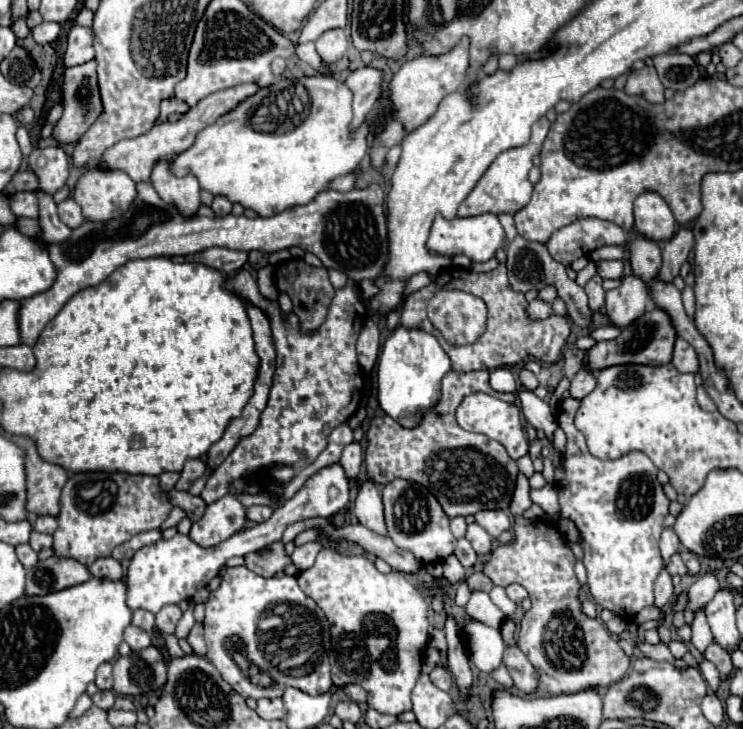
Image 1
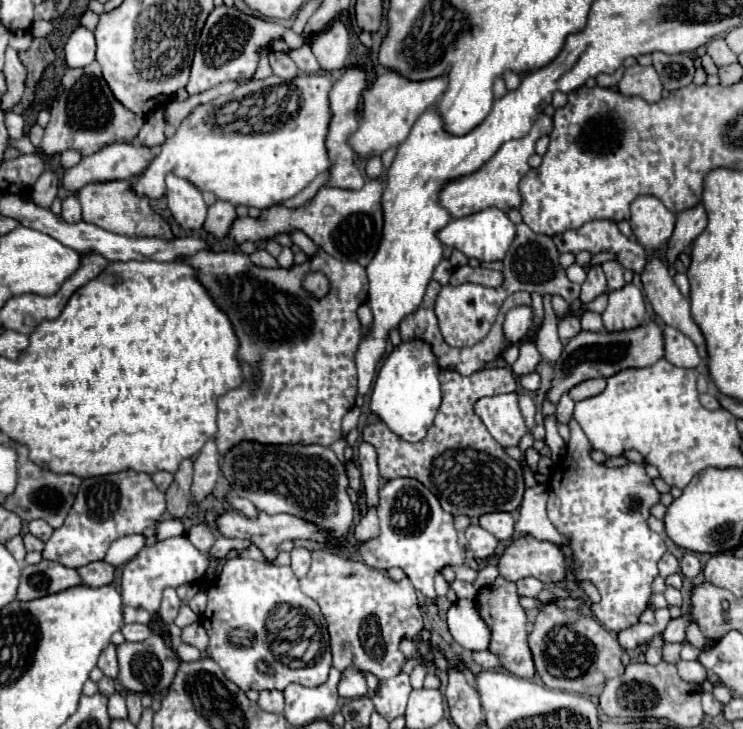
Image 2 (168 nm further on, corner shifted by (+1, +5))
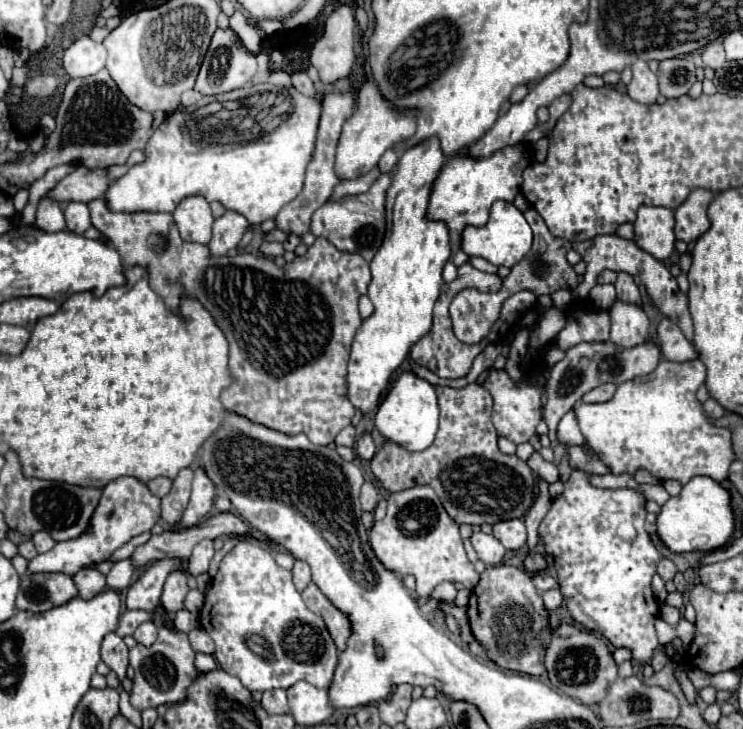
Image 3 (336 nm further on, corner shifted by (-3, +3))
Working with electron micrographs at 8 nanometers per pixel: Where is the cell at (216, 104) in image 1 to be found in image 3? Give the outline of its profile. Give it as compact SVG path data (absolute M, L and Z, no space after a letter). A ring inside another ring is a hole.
M76 166L66 178L62 178L48 196L54 200L78 200L78 202L90 202L94 198L102 198L104 192L110 188L112 180L108 176L108 168L86 168Z

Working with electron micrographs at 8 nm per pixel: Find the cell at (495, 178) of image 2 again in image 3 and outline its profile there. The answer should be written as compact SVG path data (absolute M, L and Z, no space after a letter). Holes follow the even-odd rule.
M524 144L516 146L506 146L500 152L492 154L490 158L474 160L464 156L464 150L460 150L452 160L446 162L442 172L438 174L432 194L430 194L430 204L428 204L428 218L430 220L444 220L450 232L460 234L464 226L484 226L490 208L496 200L512 202L516 194L520 192L522 184L522 170L530 164L528 156L524 156Z

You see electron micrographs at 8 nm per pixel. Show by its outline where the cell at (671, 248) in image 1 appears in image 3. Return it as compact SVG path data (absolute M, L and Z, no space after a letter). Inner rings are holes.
M694 190L688 200L684 204L680 204L676 208L676 238L682 240L682 242L694 242L698 240L708 228L710 228L710 220L708 220L708 214L706 214L706 208L712 200L712 192L708 190Z

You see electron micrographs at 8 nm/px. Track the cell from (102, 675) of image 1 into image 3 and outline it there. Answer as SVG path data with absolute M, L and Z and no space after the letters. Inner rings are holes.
M108 634L102 640L102 662L118 674L120 680L126 678L128 668L128 646L118 634Z

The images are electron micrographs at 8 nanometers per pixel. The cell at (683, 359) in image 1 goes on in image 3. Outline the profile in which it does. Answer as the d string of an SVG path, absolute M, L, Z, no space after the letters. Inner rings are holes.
M664 318L658 324L658 340L660 340L660 350L666 360L672 362L690 362L698 358L698 350L686 336L680 332L678 324L672 322L670 318Z

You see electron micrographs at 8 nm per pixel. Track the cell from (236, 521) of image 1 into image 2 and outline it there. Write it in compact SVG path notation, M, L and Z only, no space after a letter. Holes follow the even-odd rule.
M196 524L196 526L192 526L188 532L186 532L186 536L188 536L188 540L200 550L200 552L208 552L210 550L210 546L214 544L214 532L212 532L212 528L208 526L208 524Z

